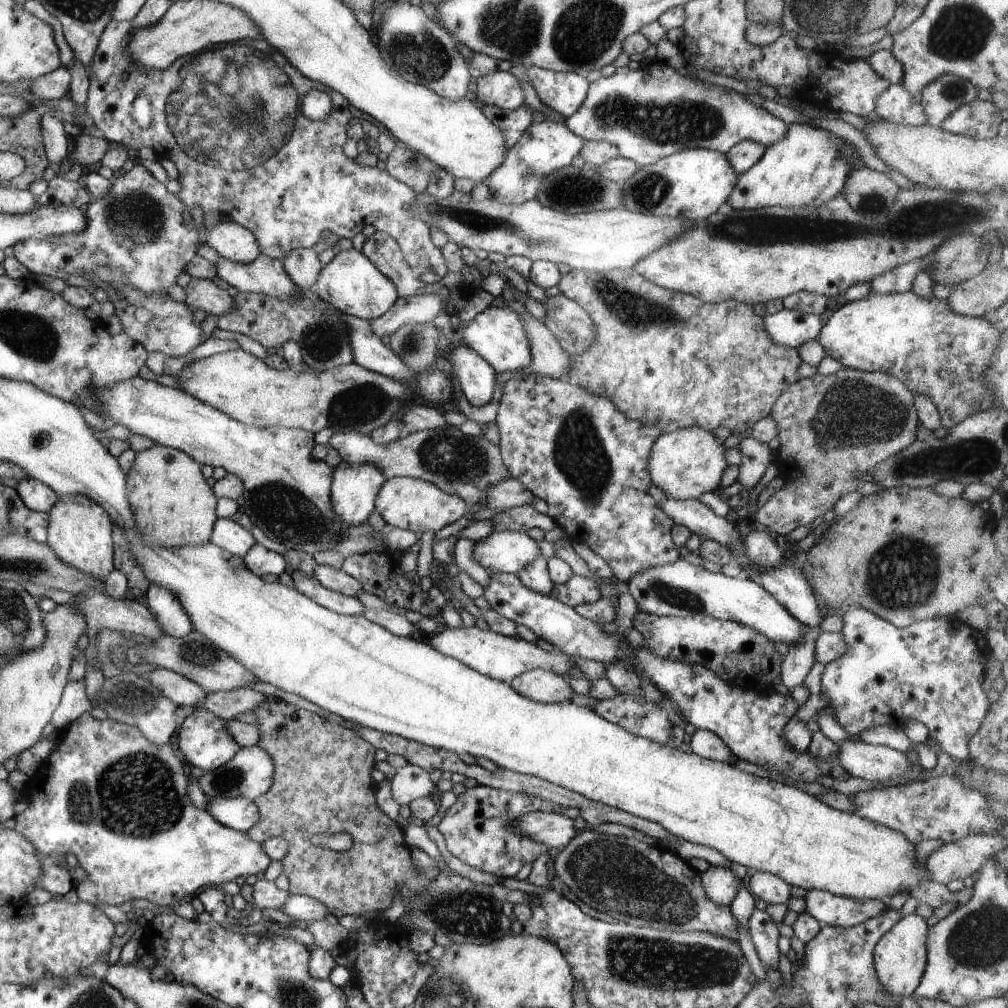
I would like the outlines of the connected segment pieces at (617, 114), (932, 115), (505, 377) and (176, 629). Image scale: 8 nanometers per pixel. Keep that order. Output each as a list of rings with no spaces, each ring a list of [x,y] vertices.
[[[652,61],[638,70],[619,67],[611,77],[600,77],[589,83],[582,106],[565,118],[565,125],[586,141],[606,141],[616,145],[620,156],[642,167],[688,148],[712,149],[725,154],[736,143],[746,139],[770,146],[786,134],[787,125],[784,120],[772,115],[764,107],[748,101],[743,94],[684,75],[686,72],[679,72],[660,61]]]
[[[944,73],[935,78],[929,85],[926,85],[918,94],[924,112],[927,114],[927,124],[933,127],[940,127],[942,121],[952,114],[960,106],[971,103],[977,98],[978,89],[964,78],[952,73]]]
[[[528,312],[520,316],[527,332],[532,362],[526,368],[516,370],[516,373],[497,373],[496,381],[505,383],[514,375],[532,373],[546,375],[553,379],[568,380],[567,371],[571,366],[570,354],[563,350],[558,339],[542,321],[532,318]]]
[[[150,583],[144,604],[155,614],[162,630],[169,637],[183,637],[193,629],[192,621],[180,599],[162,585]]]

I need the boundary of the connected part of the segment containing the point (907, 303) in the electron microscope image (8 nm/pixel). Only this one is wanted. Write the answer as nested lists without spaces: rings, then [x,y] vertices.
[[[911,290],[905,293],[885,294],[881,295],[870,291],[864,298],[854,302],[847,302],[836,310],[828,320],[826,326],[822,327],[820,334],[817,336],[818,342],[822,343],[827,356],[831,356],[834,360],[838,360],[843,367],[849,369],[858,369],[864,372],[879,372],[886,373],[901,380],[908,390],[911,390],[916,395],[926,395],[932,399],[934,406],[938,409],[941,426],[945,429],[952,428],[955,424],[963,421],[971,414],[985,411],[993,408],[993,400],[991,399],[991,390],[987,389],[984,375],[984,369],[991,364],[991,358],[998,348],[1001,341],[1001,332],[995,327],[986,317],[973,317],[961,315],[951,309],[949,302],[946,299],[937,299],[935,296],[930,298],[922,298],[914,294]]]

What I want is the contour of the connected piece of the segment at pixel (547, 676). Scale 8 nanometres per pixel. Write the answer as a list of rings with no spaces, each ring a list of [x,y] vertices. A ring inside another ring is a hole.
[[[532,669],[510,680],[510,686],[522,696],[539,703],[579,701],[568,679],[544,669]]]

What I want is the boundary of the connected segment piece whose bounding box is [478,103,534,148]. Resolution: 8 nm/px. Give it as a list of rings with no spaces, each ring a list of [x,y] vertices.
[[[478,103],[484,114],[498,127],[501,128],[507,148],[514,146],[524,131],[533,123],[534,110],[527,105],[519,106],[513,111],[505,111],[494,105]]]

